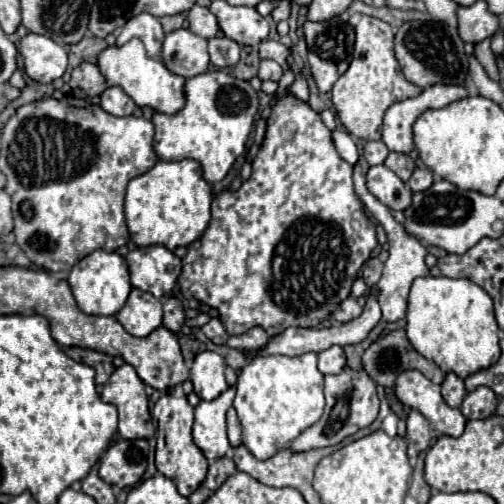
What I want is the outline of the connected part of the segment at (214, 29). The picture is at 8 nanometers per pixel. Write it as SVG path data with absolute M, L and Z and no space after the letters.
M193 6L189 10L189 30L203 36L203 38L215 38L219 32L219 24L217 18L209 12L209 8L201 8L201 6Z

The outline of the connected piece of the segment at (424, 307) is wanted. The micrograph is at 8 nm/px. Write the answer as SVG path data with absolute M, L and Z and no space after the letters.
M425 276L413 282L407 306L407 338L421 356L433 360L443 372L455 372L459 378L467 378L469 374L495 364L501 356L497 330L499 326L493 314L493 302L489 294L475 282L469 282L467 278L443 278L443 276L441 278Z

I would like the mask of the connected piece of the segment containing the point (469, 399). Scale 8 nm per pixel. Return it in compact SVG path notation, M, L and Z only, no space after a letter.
M479 386L473 392L467 392L461 404L461 412L467 420L489 418L495 414L495 408L497 408L495 392L487 386Z

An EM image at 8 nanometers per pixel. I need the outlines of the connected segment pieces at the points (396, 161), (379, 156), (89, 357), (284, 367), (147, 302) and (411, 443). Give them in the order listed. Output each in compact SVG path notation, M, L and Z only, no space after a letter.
M397 152L389 154L385 166L391 168L403 182L407 182L415 170L415 162L407 154L397 154Z
M381 140L379 142L365 142L365 160L369 162L369 166L383 164L387 154L389 154L389 150Z
M63 348L63 352L73 358L75 362L83 362L91 368L95 368L97 376L95 382L97 384L105 384L109 380L109 376L113 374L115 366L113 366L113 358L109 354L97 352L97 350L89 350L89 348Z
M307 352L293 358L271 354L249 360L237 380L233 406L239 414L243 444L249 452L259 460L273 458L323 414L323 374L317 370L317 354Z
M133 288L125 306L117 312L117 320L131 336L149 336L161 326L163 304L153 294Z
M411 410L407 416L407 446L409 446L409 456L417 456L421 450L425 450L431 442L431 428L425 416L417 410Z

